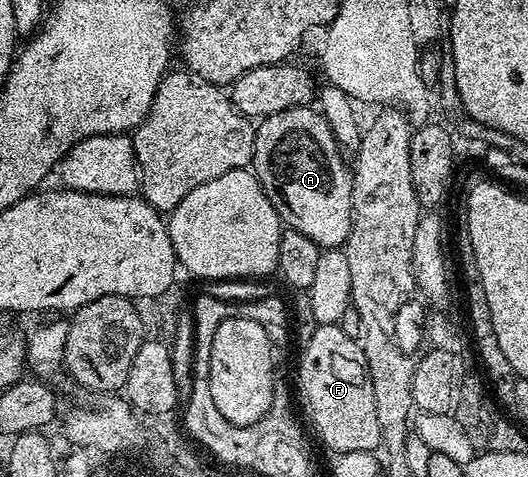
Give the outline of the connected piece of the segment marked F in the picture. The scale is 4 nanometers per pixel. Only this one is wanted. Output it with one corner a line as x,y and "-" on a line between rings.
338,324
332,326
317,325
315,332
312,334
312,338
304,343
301,349
302,359
300,359
298,362
298,392
296,388
296,398
298,394
299,400
306,405
306,414
308,417
310,417
310,426
316,433
318,433
319,440
322,441
328,449
335,450
334,454
338,456
344,453
368,453
377,451
382,444
381,428
380,423
376,418
376,403
372,392
372,380
369,379
369,372
365,364
364,352
361,351
357,341
355,341
353,337
346,335

